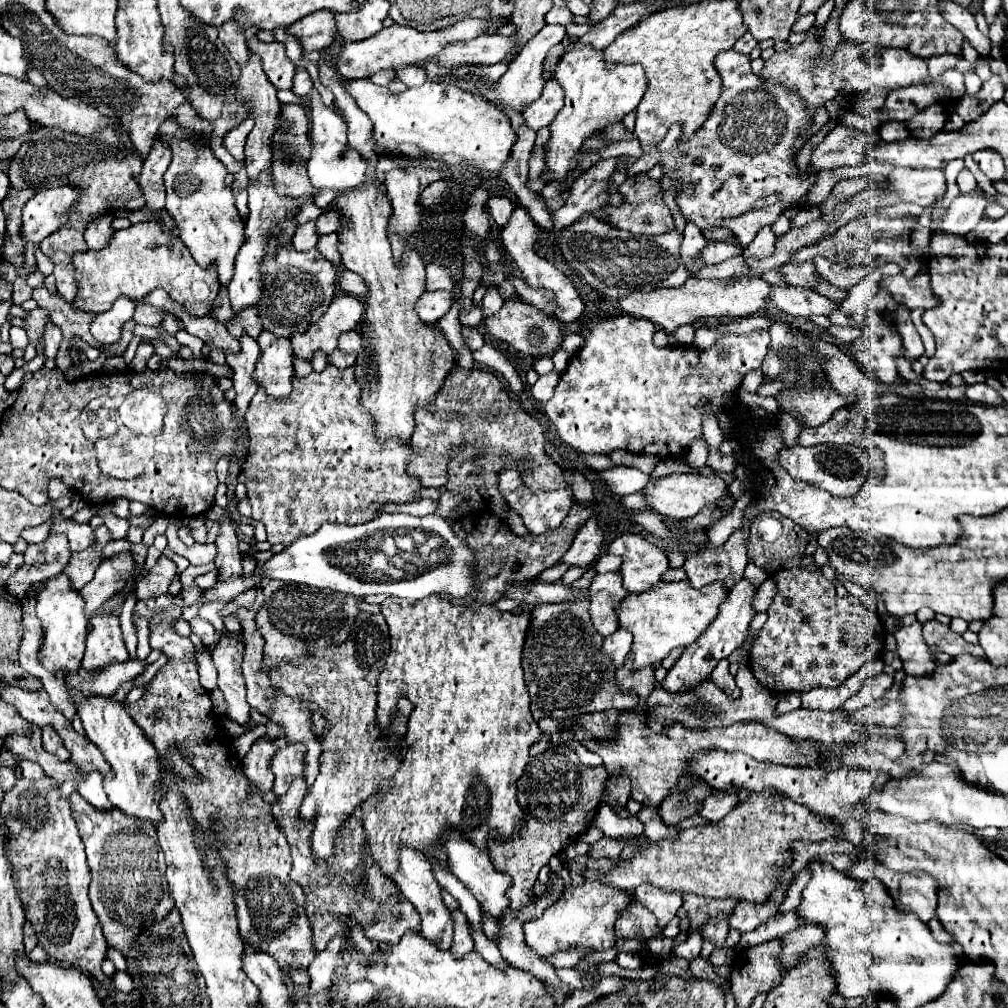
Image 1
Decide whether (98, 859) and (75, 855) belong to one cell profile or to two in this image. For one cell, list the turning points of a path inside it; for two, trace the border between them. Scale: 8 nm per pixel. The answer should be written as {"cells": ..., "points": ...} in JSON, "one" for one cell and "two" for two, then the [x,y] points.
{"cells":"two","points":[[68,798],[71,816],[75,819],[90,868],[89,898],[106,939]]}

